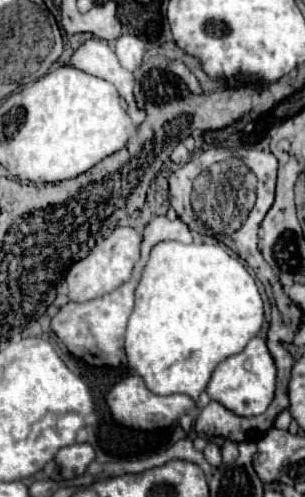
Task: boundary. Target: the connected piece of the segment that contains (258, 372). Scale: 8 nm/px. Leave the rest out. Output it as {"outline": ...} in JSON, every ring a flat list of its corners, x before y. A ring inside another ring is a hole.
{"outline":[[254,337,250,339,250,343,242,353,224,359,214,369,206,393,210,395,210,399,222,403,226,409,234,411,236,415,250,417,250,415,262,415,262,411,266,411,270,399,274,399,274,387,276,387,274,359,266,347,266,341,262,337]]}

